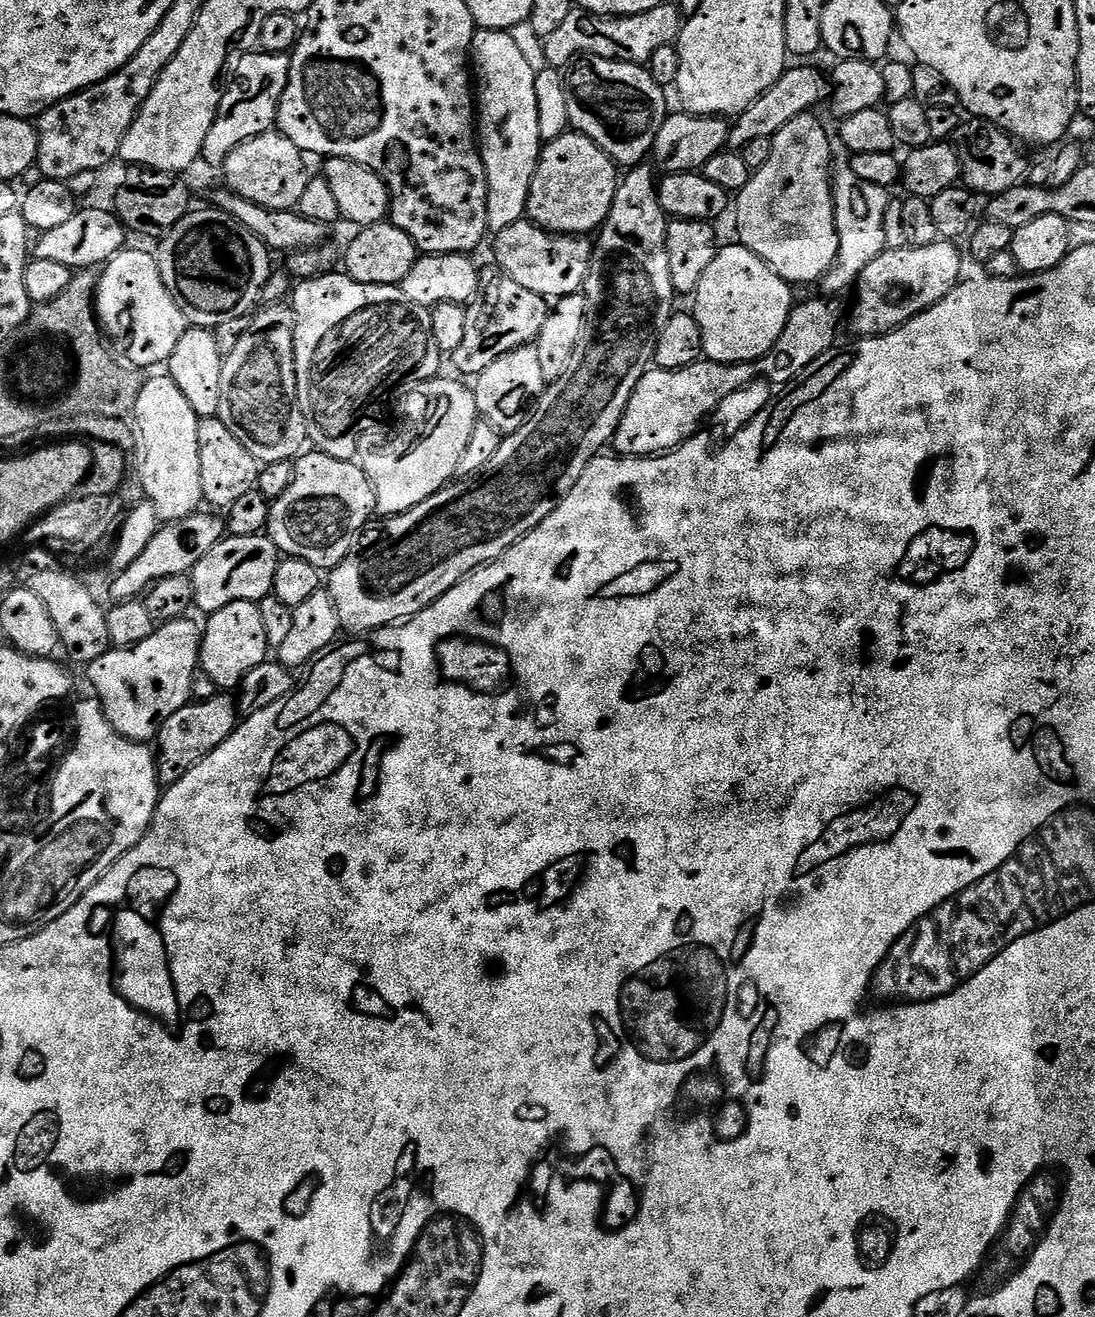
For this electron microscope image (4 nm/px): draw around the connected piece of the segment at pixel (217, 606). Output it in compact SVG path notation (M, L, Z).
M261 534L259 536L230 536L225 535L198 562L190 573L194 588L194 605L201 608L204 614L211 614L222 610L222 606L230 606L230 602L242 602L243 600L259 601L262 598L273 595L274 574L278 574L278 566L282 559L282 553L272 541L271 536Z

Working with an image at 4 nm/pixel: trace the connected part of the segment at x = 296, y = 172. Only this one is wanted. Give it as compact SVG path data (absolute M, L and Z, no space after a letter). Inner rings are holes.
M271 131L238 146L238 150L226 158L222 173L228 179L227 187L250 202L267 208L295 209L310 179L309 173L304 173L304 160L305 153L294 146L294 142L287 140L283 134Z

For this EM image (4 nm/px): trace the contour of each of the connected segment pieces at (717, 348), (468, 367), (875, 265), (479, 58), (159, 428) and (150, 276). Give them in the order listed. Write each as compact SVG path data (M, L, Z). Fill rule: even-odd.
M739 242L728 244L725 248L723 245L717 251L714 262L710 262L706 274L702 274L702 282L698 282L694 293L694 315L702 330L704 356L719 364L750 364L763 360L778 342L793 310L792 292L793 285L780 277L765 260L758 258L749 248Z
M498 266L491 267L479 269L480 281L472 299L466 305L466 331L463 332L464 336L458 345L458 350L450 353L450 360L461 372L459 373L461 377L478 377L482 374L482 370L486 370L486 366L490 366L490 362L498 362L502 354L513 352L515 348L521 348L524 344L532 344L542 330L542 322L546 322L550 311L549 301L545 297L534 294L534 290L526 290L526 286L518 286L518 282L514 282L514 278L510 278Z
M938 239L930 246L890 248L874 258L854 285L856 301L852 304L852 328L857 332L855 335L863 338L893 332L946 298L962 279L960 252L956 247L953 241Z
M486 28L477 31L472 39L470 68L474 73L474 88L478 93L478 143L480 157L488 179L488 231L495 234L525 219L530 198L530 186L534 182L536 167L540 161L542 141L538 130L538 94L534 94L536 72L530 70L526 58L519 52L511 31Z
M167 374L149 375L147 382L142 386L142 394L138 394L138 402L134 406L130 423L136 450L134 464L140 467L140 484L144 487L147 503L156 508L156 515L161 521L171 522L191 516L205 503L202 494L202 474L198 466L198 426L201 417L194 414L190 402L182 395L182 390L172 377Z
M132 246L125 247L103 265L96 281L94 307L101 329L116 339L114 348L119 359L137 370L151 369L151 364L167 365L174 346L178 346L178 338L190 327L162 282L155 255Z

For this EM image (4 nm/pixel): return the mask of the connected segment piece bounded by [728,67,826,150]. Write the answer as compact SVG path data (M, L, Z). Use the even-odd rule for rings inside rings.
M789 67L780 75L778 82L770 86L770 90L763 92L745 112L740 113L728 133L728 148L742 150L747 144L754 142L754 138L773 137L778 130L782 130L782 126L786 126L786 122L794 122L794 118L811 113L815 109L812 107L819 102L820 95L823 92L825 95L825 80L825 73L823 76L816 68Z

